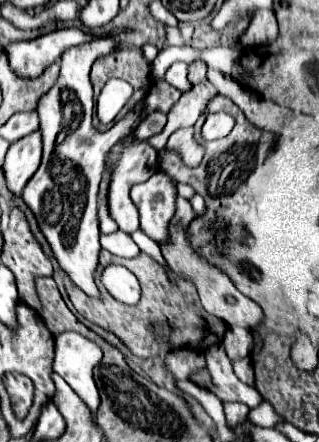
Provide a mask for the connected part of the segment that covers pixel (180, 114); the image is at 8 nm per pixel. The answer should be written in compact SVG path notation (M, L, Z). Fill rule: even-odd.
M207 80L203 84L199 84L199 86L193 86L193 88L189 88L189 84L187 84L185 90L183 90L181 100L175 104L173 112L169 112L169 116L167 116L165 130L161 134L153 136L149 140L149 144L153 144L157 150L163 150L167 140L169 140L169 134L173 134L177 128L193 126L201 114L207 114L207 104L215 96L219 96L219 92Z

